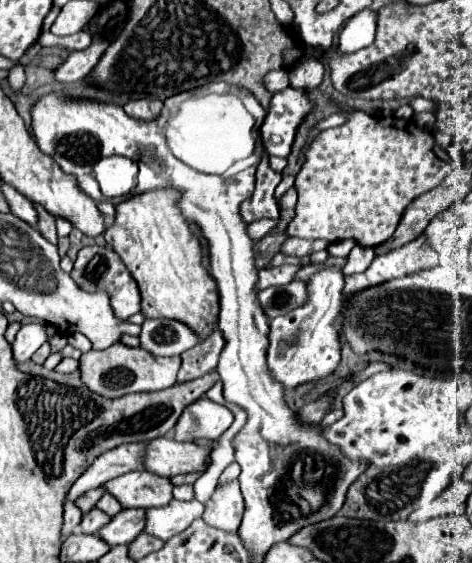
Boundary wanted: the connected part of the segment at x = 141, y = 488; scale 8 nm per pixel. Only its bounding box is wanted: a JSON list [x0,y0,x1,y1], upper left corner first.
[106,468,174,508]

